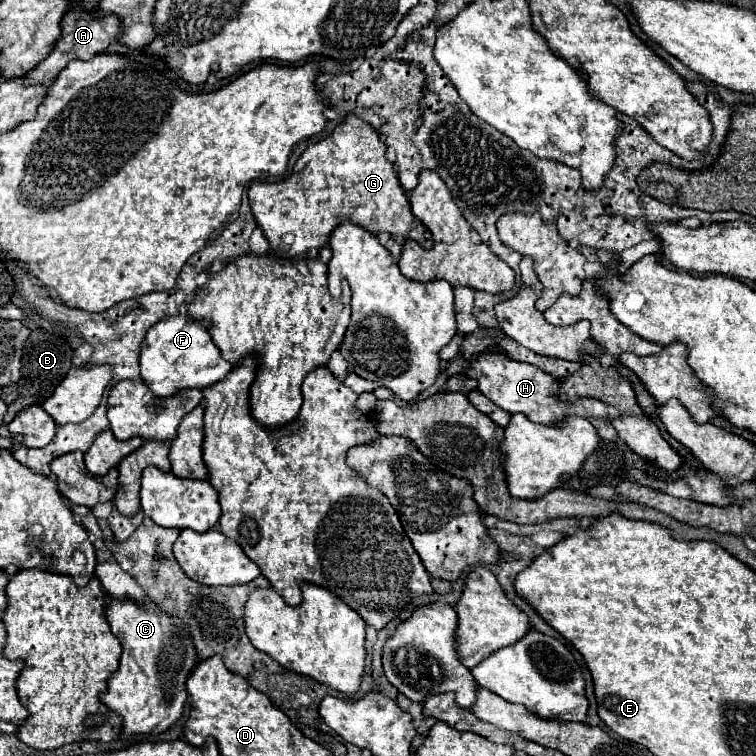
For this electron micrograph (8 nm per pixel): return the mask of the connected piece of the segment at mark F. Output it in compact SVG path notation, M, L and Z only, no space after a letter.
M172 316L172 318L162 318L156 326L152 326L146 332L140 354L140 368L142 368L140 376L156 396L172 396L182 388L204 390L206 386L228 376L232 364L222 358L206 326L210 326L208 320Z

